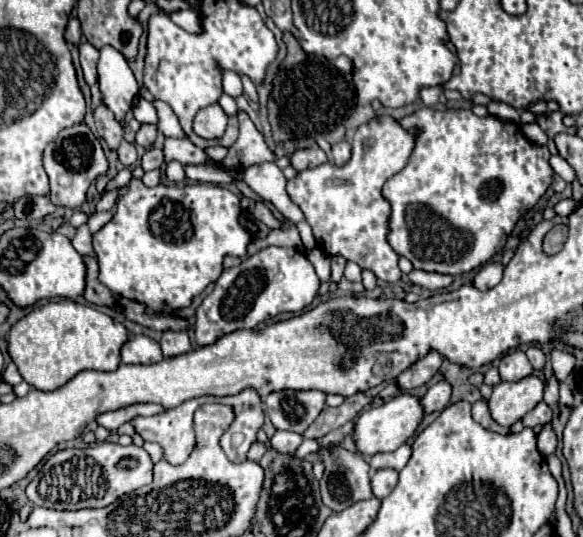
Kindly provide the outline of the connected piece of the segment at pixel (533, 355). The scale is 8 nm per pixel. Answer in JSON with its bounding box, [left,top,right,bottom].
[526,346,546,370]

